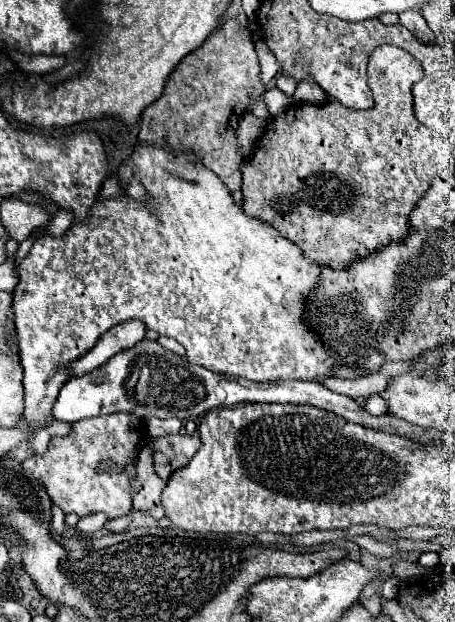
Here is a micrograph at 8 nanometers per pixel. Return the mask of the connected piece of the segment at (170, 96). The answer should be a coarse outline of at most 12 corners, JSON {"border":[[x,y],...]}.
{"border":[[225,17],[143,111],[139,141],[195,151],[241,189],[239,115],[265,93]]}

